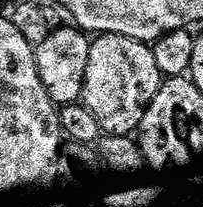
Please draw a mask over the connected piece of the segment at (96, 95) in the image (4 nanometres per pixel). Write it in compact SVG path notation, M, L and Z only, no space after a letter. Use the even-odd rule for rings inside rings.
M100 34L91 41L88 72L84 72L82 102L100 120L103 135L130 136L141 127L144 112L152 104L164 81L156 66L153 49L128 36Z

